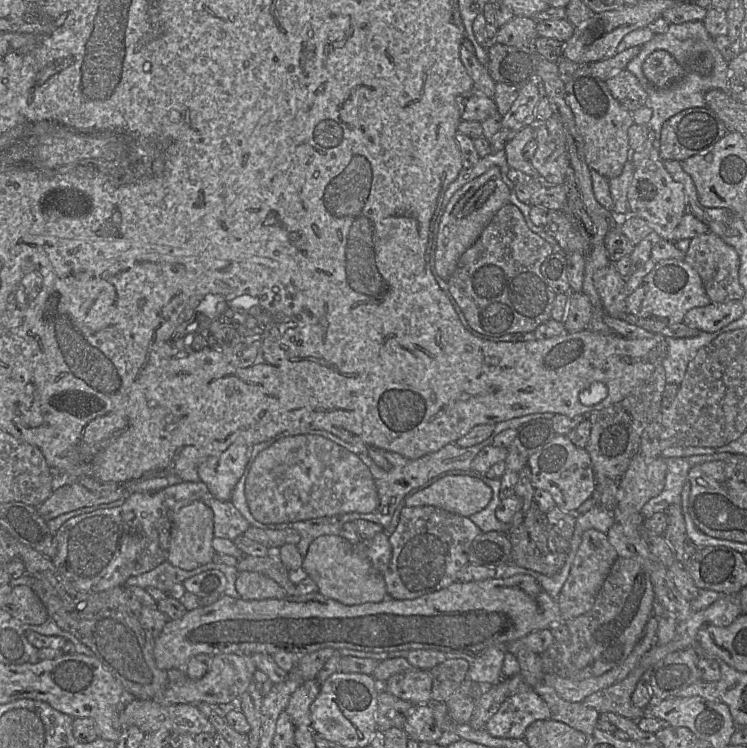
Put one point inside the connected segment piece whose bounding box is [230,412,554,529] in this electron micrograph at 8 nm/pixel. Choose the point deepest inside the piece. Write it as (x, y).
(298, 475)

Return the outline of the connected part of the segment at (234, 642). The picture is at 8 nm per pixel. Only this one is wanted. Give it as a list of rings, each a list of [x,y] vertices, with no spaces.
[[[516,574],[508,578],[495,577],[486,580],[456,581],[441,590],[415,599],[385,600],[360,605],[345,605],[319,592],[304,595],[287,595],[283,599],[242,600],[223,594],[218,601],[188,611],[182,618],[170,620],[155,638],[154,658],[161,670],[184,669],[197,654],[237,654],[251,656],[256,653],[273,655],[291,652],[298,657],[323,648],[350,649],[367,652],[391,652],[397,650],[437,650],[443,653],[464,653],[473,658],[481,656],[492,646],[505,647],[531,632],[550,629],[563,622],[554,600],[531,576]]]

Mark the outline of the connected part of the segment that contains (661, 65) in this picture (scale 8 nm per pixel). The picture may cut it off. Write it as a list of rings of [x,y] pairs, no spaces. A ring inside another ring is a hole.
[[[665,50],[652,52],[643,62],[642,71],[645,78],[655,88],[665,88],[679,81],[686,69]]]

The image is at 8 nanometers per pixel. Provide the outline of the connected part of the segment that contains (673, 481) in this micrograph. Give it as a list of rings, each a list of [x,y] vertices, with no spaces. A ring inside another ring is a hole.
[[[716,453],[713,455],[666,458],[667,471],[664,489],[642,507],[641,514],[643,517],[645,519],[650,518],[655,513],[665,512],[671,505],[680,505],[681,492],[688,481],[688,472],[693,466],[705,462],[724,460],[731,455],[731,453]]]

